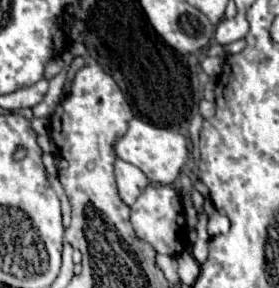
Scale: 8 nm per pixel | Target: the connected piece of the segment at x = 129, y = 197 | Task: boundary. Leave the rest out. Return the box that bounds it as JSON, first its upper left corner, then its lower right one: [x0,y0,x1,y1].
[115,160,149,206]

